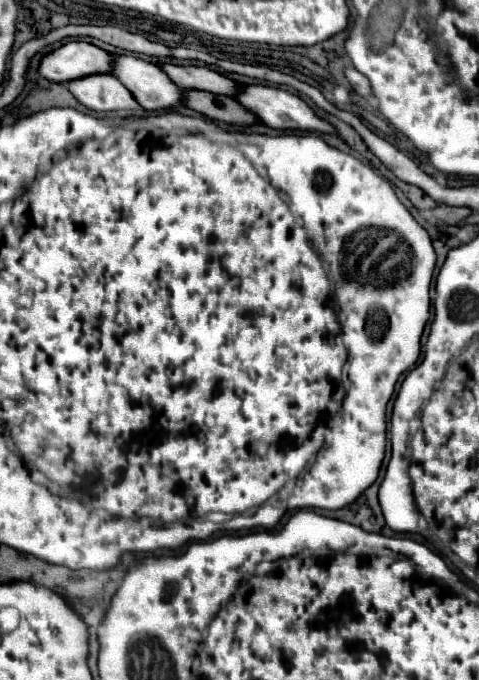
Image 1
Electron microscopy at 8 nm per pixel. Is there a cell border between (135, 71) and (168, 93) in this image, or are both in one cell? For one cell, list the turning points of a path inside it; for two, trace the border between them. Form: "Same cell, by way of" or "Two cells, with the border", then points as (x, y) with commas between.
Same cell, by way of (151, 80)

